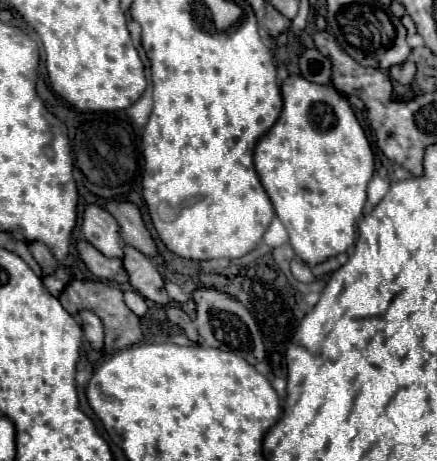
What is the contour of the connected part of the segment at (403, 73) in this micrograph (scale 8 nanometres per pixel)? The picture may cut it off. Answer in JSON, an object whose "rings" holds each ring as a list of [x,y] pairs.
{"rings":[[[405,61],[401,65],[393,65],[389,69],[389,77],[399,81],[399,83],[403,83],[403,85],[409,85],[413,81],[413,77],[415,77],[415,63]]]}

